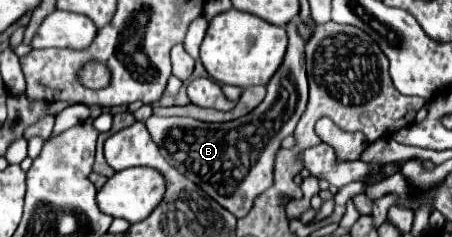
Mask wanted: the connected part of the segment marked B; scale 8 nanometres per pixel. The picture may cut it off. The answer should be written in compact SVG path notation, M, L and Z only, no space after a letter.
M294 21L290 25L286 25L286 31L288 31L288 51L286 51L284 63L274 73L272 81L266 85L268 93L266 93L264 101L252 113L248 113L248 115L244 115L236 121L226 121L226 123L204 123L204 121L196 121L196 119L190 119L190 117L154 117L154 115L146 121L146 127L148 127L154 143L158 143L160 151L164 153L164 159L172 167L176 167L182 175L186 175L188 179L198 183L218 203L220 203L220 197L222 197L222 207L232 211L236 217L240 217L240 215L246 217L250 207L252 207L254 197L260 195L262 191L266 191L268 187L272 187L274 161L276 161L276 153L282 147L282 139L294 133L296 123L298 123L298 119L302 117L302 113L306 111L306 105L308 105L304 41L300 41L300 35L296 33L296 23Z

